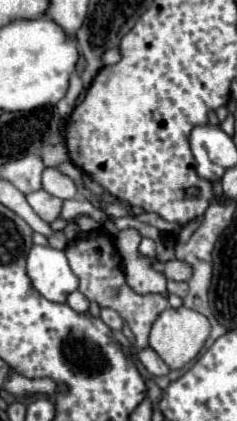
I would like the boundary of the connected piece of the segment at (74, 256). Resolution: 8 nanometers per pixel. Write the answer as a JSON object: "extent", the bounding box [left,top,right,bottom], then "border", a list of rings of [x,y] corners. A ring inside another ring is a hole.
{"extent":[64,231,168,349],"border":[[[94,231],[88,235],[82,235],[74,241],[70,241],[64,249],[72,271],[78,275],[80,279],[80,291],[94,303],[98,303],[98,307],[108,307],[114,309],[122,315],[122,319],[128,323],[128,327],[132,329],[132,333],[136,335],[136,347],[144,349],[148,345],[148,335],[150,335],[150,327],[152,323],[158,319],[158,315],[168,309],[168,299],[164,295],[140,295],[136,291],[132,291],[126,285],[124,279],[124,263],[122,257],[118,255],[114,237],[106,231]]]}

